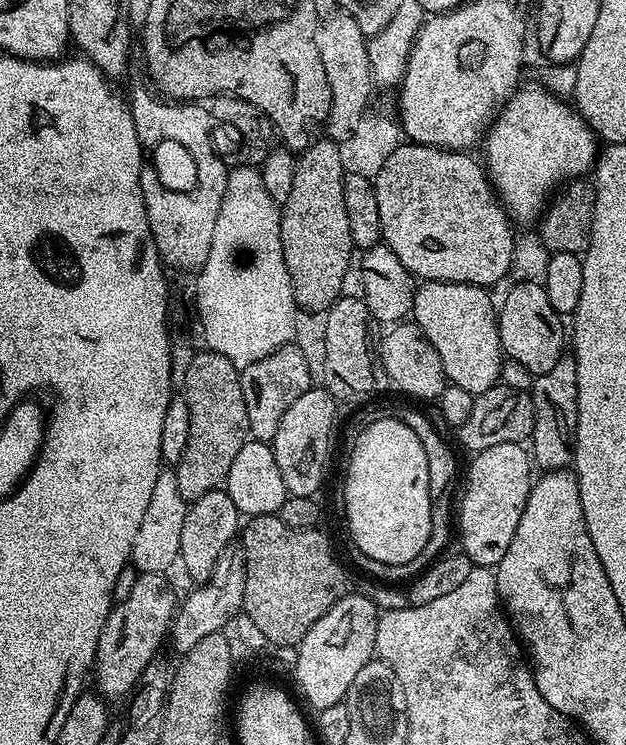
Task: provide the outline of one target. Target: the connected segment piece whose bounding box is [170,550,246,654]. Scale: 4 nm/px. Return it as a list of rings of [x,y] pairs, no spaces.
[[[225,550],[218,558],[218,562],[212,571],[212,577],[203,581],[202,586],[196,586],[188,597],[183,597],[182,603],[177,607],[170,629],[170,644],[177,648],[177,653],[188,652],[202,638],[210,634],[227,629],[227,624],[237,615],[241,615],[244,606],[244,583],[246,574],[244,573],[243,555],[231,556],[231,551]]]

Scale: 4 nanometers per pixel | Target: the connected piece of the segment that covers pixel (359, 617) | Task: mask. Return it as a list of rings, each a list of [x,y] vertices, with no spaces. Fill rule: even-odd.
[[[350,592],[310,628],[297,647],[294,675],[313,709],[341,703],[355,675],[375,655],[380,610],[366,594]]]

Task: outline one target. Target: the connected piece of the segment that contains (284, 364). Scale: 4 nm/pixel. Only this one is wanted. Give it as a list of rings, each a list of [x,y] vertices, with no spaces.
[[[285,346],[274,350],[266,358],[242,369],[240,385],[242,398],[246,398],[251,439],[270,442],[274,434],[278,434],[278,422],[282,422],[282,414],[286,414],[286,410],[290,410],[290,405],[297,398],[302,398],[302,394],[306,394],[313,384],[312,368],[296,346]]]

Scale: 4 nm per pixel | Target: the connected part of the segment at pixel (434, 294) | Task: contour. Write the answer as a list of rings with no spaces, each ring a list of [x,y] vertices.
[[[430,280],[421,283],[415,289],[416,297],[410,313],[411,319],[419,328],[420,333],[434,346],[434,350],[438,350],[438,354],[442,358],[445,377],[451,383],[462,386],[462,390],[471,392],[473,397],[481,396],[482,393],[497,384],[502,367],[498,308],[495,303],[492,305],[492,296],[488,292],[491,291],[479,284],[451,284],[450,282]]]

